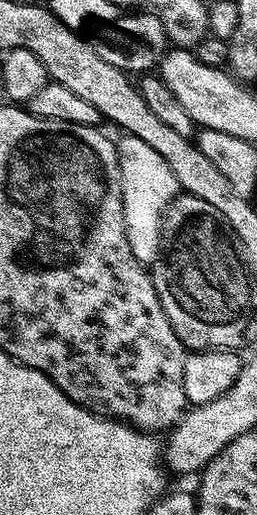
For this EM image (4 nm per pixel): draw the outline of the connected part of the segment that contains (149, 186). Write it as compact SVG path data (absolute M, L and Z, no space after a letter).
M131 135L121 138L121 141L115 142L115 146L116 158L120 161L126 239L130 243L130 251L134 251L134 259L141 263L151 263L160 260L164 213L181 192L181 187L178 179L174 179L174 171L166 163L166 159L162 159L162 155L154 151L154 147Z

